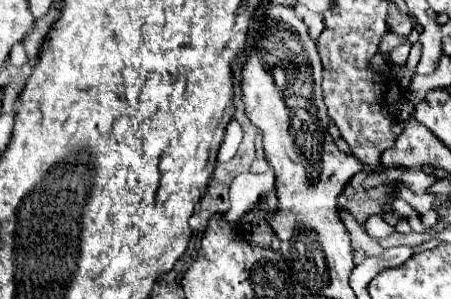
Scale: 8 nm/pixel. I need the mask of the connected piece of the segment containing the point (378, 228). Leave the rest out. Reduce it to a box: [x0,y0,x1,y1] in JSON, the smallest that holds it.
[365,215,395,239]

